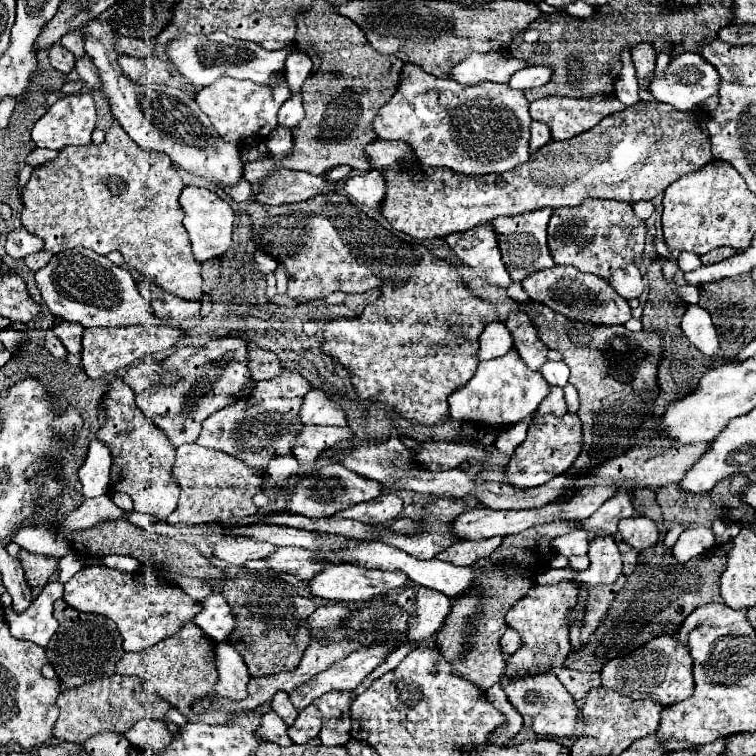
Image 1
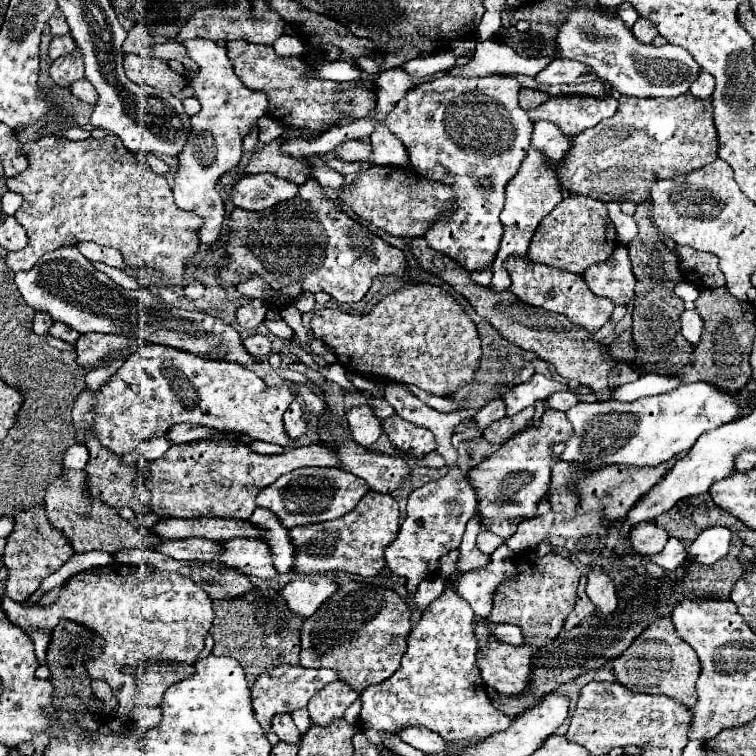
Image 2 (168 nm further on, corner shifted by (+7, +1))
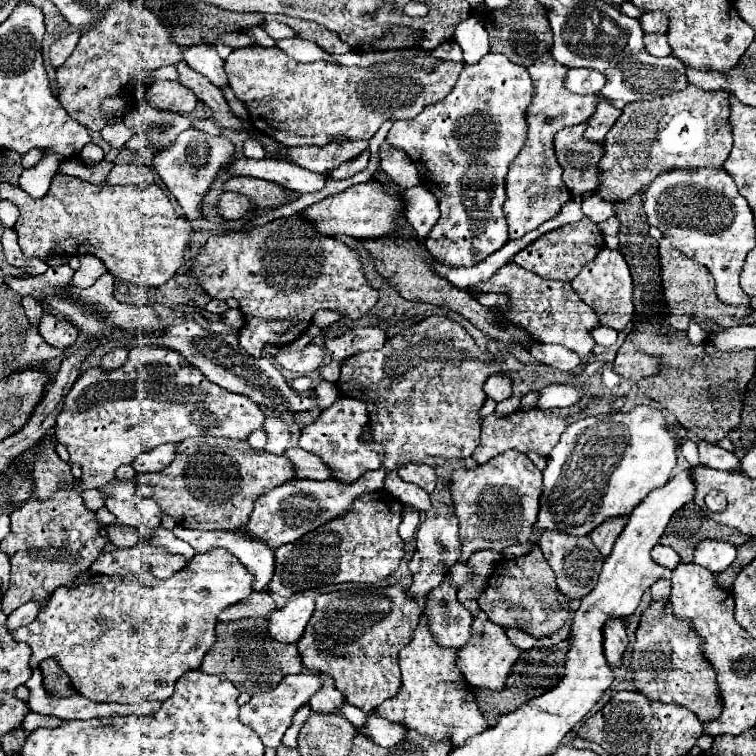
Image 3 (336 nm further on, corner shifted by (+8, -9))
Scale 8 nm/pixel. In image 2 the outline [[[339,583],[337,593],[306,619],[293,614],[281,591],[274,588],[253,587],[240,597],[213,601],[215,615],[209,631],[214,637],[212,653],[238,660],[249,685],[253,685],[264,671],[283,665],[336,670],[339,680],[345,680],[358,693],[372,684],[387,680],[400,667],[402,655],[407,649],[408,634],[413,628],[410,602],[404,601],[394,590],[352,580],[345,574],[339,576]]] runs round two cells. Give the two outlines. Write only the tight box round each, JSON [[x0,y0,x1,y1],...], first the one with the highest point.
[[299,575,412,693],[209,587,304,685]]

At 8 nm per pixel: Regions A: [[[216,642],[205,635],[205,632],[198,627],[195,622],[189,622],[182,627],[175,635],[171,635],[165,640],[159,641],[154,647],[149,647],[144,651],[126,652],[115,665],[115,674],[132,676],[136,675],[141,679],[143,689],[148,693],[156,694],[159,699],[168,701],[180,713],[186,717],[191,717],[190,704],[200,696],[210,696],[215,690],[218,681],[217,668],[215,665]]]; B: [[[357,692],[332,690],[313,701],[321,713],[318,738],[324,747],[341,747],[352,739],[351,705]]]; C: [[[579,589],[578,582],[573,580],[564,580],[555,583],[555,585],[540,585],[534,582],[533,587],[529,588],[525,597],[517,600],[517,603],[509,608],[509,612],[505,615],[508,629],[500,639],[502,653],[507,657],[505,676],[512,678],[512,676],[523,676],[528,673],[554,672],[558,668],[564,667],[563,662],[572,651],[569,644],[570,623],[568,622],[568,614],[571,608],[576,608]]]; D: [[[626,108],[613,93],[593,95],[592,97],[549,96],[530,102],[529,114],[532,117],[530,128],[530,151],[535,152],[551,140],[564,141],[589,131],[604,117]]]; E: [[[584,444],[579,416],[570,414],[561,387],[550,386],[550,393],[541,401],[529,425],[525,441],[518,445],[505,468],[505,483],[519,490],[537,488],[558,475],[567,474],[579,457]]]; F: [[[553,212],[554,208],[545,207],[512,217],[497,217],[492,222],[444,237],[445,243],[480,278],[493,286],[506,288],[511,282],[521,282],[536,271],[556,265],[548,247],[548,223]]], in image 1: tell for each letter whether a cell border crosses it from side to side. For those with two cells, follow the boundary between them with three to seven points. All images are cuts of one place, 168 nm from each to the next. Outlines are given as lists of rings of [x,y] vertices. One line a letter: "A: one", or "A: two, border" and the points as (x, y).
A: one
B: one
C: two, border (508, 627), (510, 626), (520, 636), (521, 646), (507, 657)
D: two, border (532, 120), (542, 122), (550, 131), (552, 139)
E: two, border (568, 413), (562, 416), (541, 414), (533, 418)
F: two, border (492, 222), (501, 260), (512, 281)

